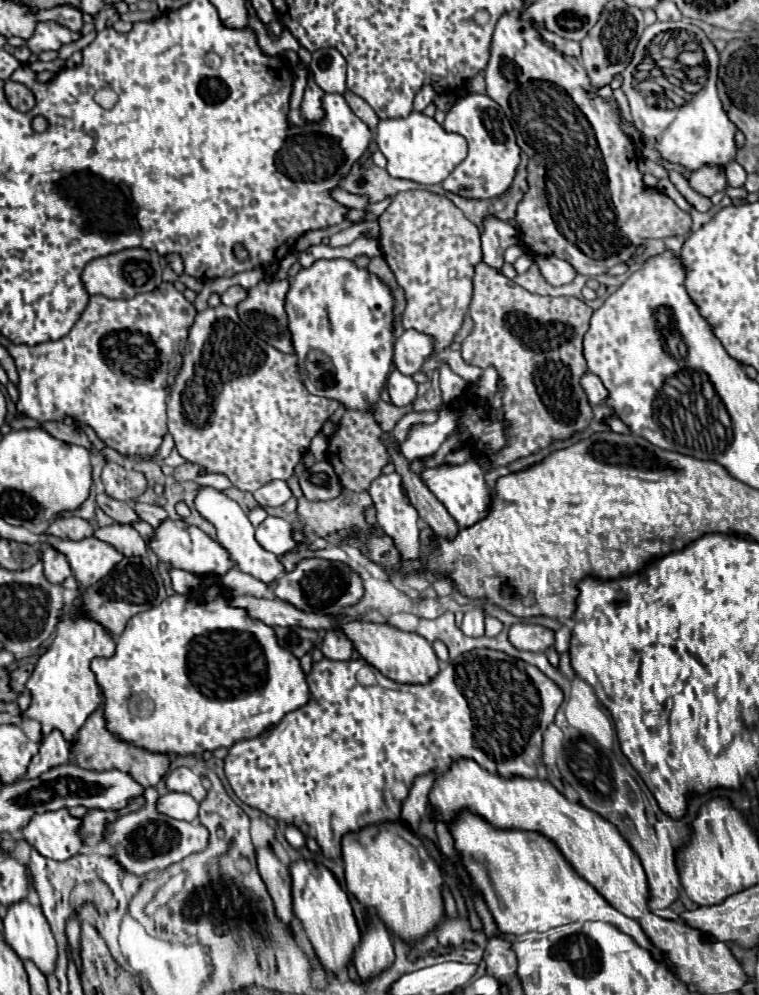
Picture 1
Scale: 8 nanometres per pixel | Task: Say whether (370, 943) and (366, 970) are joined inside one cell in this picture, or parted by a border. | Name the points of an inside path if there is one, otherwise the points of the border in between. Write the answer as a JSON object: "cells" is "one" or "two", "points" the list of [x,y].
{"cells":"one","points":[[369,957]]}

